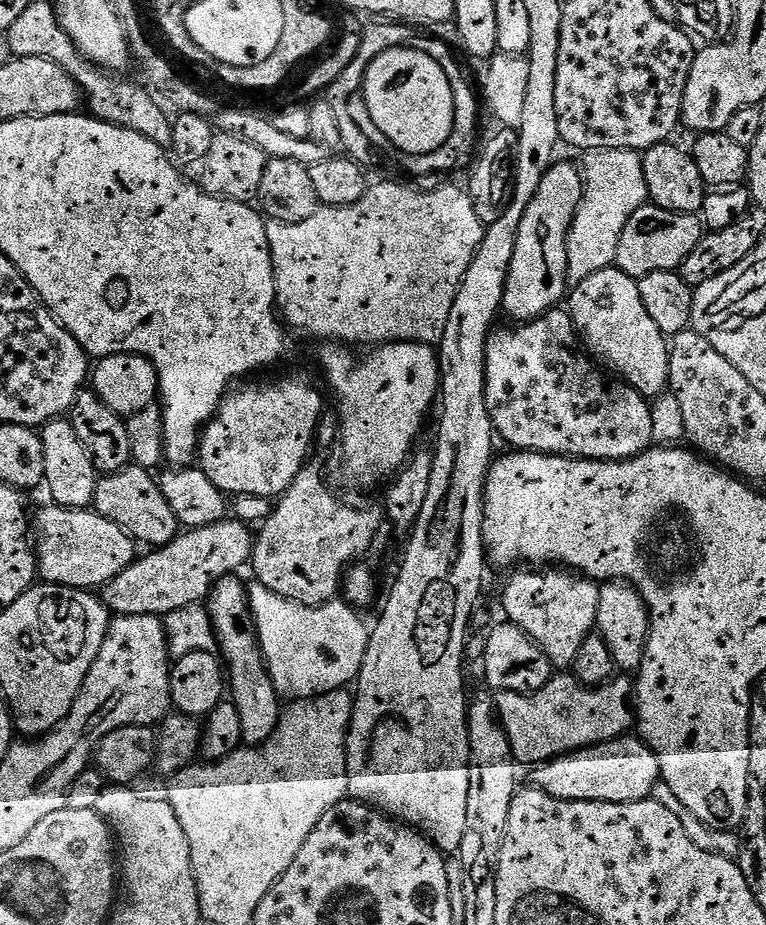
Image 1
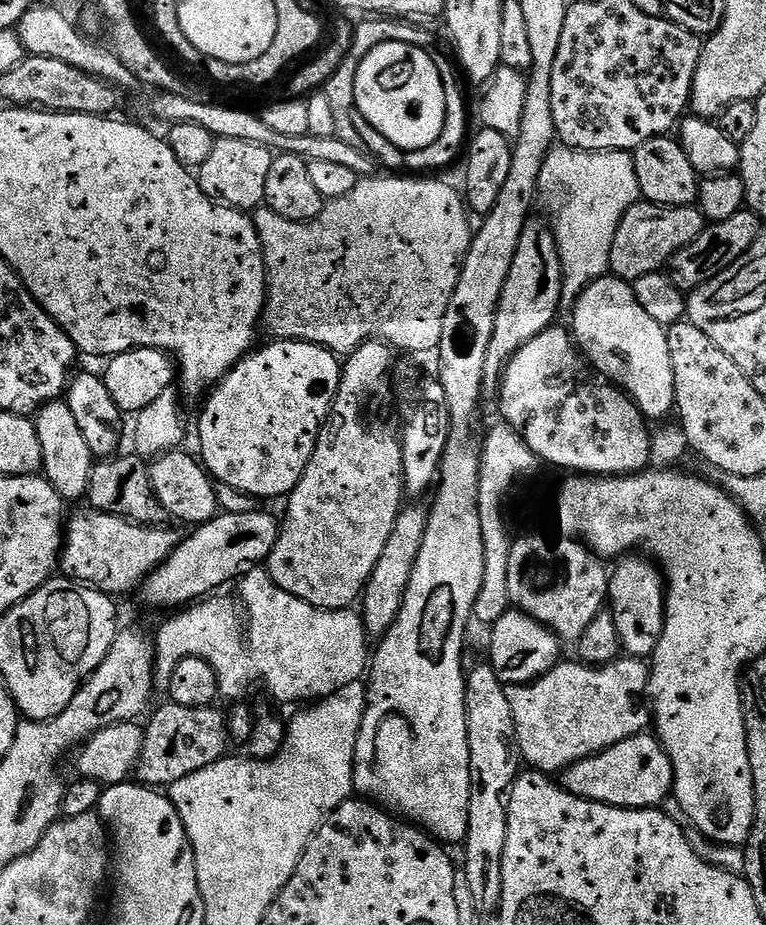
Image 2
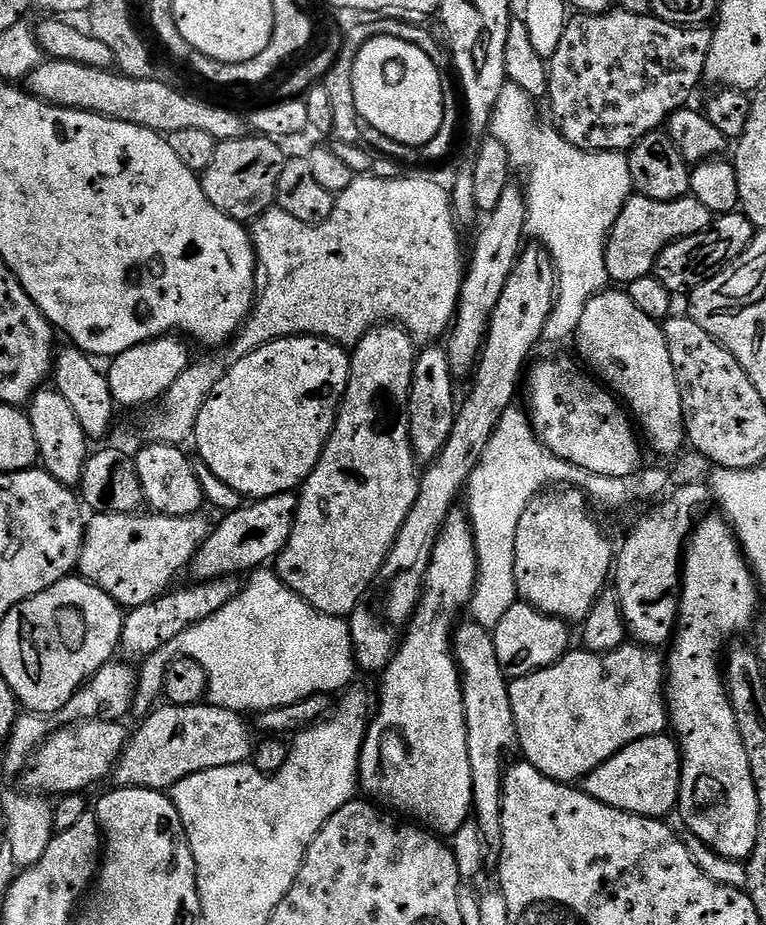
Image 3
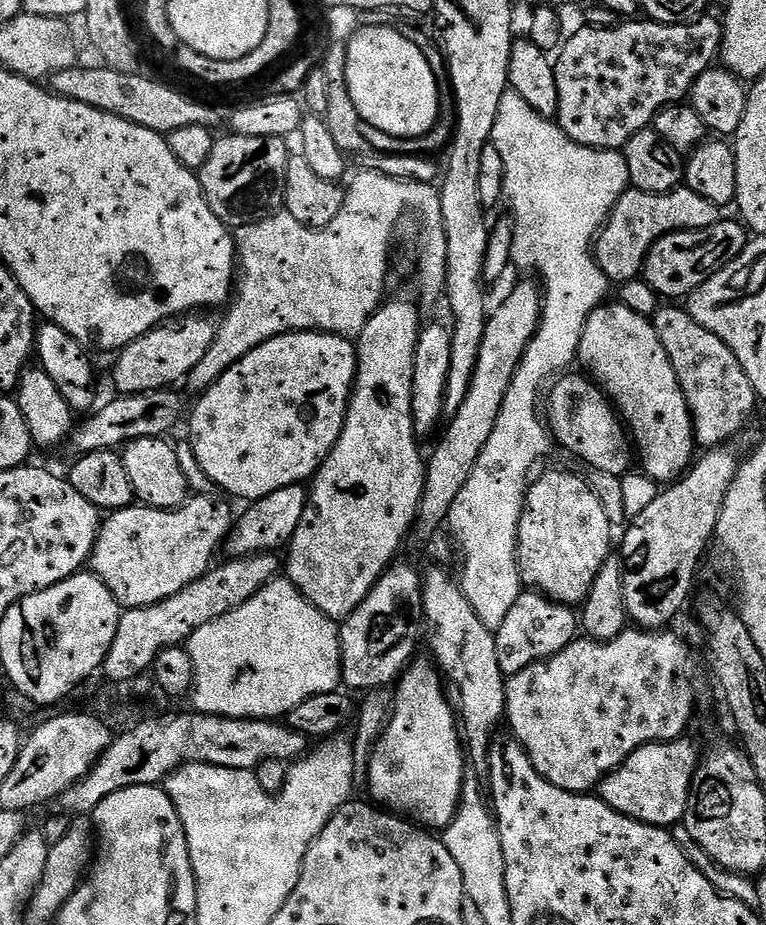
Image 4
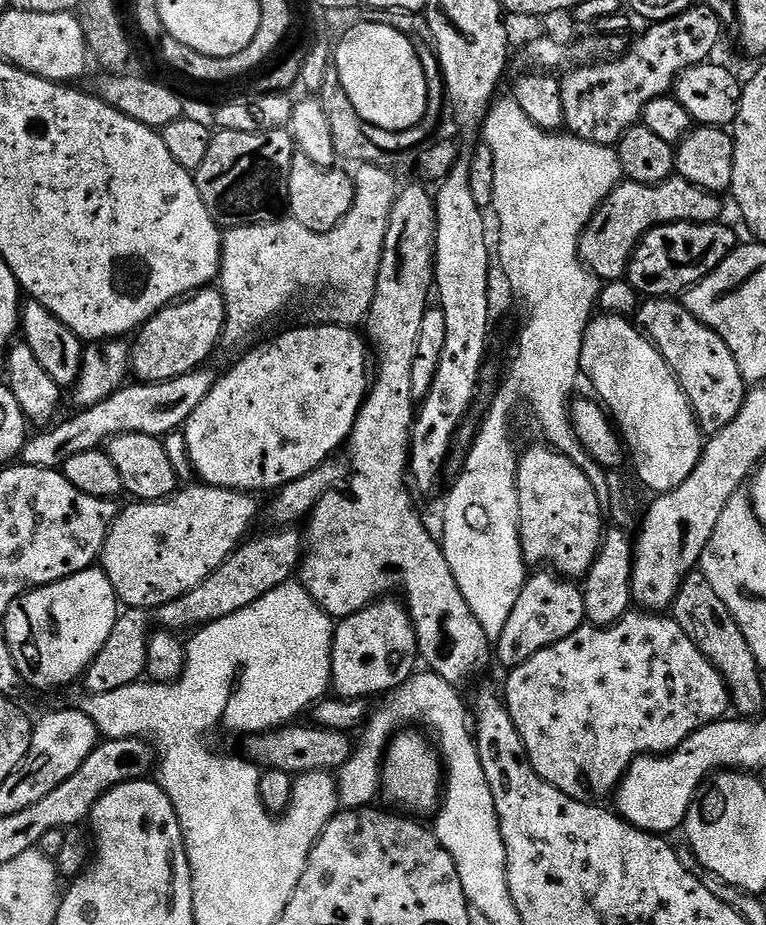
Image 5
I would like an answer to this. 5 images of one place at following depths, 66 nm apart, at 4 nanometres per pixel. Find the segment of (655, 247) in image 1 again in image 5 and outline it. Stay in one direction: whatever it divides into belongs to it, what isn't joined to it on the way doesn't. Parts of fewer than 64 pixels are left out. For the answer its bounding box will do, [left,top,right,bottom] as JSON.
[580,175,724,282]

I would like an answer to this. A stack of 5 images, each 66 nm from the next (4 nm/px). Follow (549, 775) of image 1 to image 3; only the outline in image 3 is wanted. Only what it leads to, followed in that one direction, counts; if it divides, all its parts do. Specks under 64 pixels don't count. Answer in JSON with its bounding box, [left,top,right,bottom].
[582,735,680,818]

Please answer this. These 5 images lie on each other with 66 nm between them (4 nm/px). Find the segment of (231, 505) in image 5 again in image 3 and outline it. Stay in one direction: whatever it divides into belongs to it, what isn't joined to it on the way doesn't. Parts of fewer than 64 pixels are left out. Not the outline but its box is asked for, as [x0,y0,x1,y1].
[78,512,210,610]

